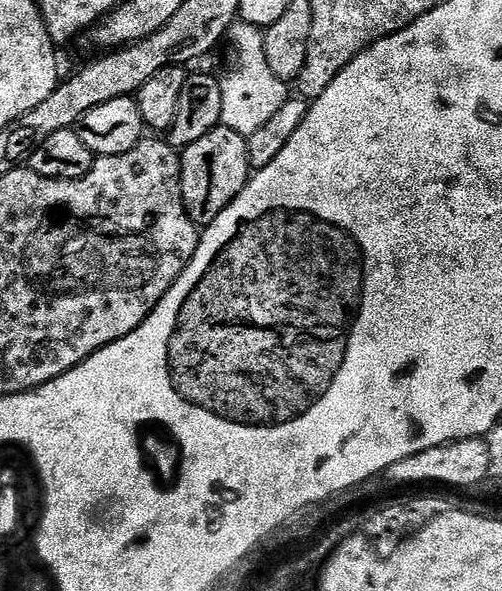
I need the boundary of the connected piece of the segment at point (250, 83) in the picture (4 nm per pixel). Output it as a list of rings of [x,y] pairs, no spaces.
[[[236,20],[231,23],[225,42],[231,45],[231,67],[227,75],[222,75],[219,83],[221,123],[233,132],[246,136],[257,132],[257,128],[261,128],[281,109],[281,104],[285,104],[289,97],[289,86],[280,80],[273,68],[269,68],[263,30],[260,27]]]

